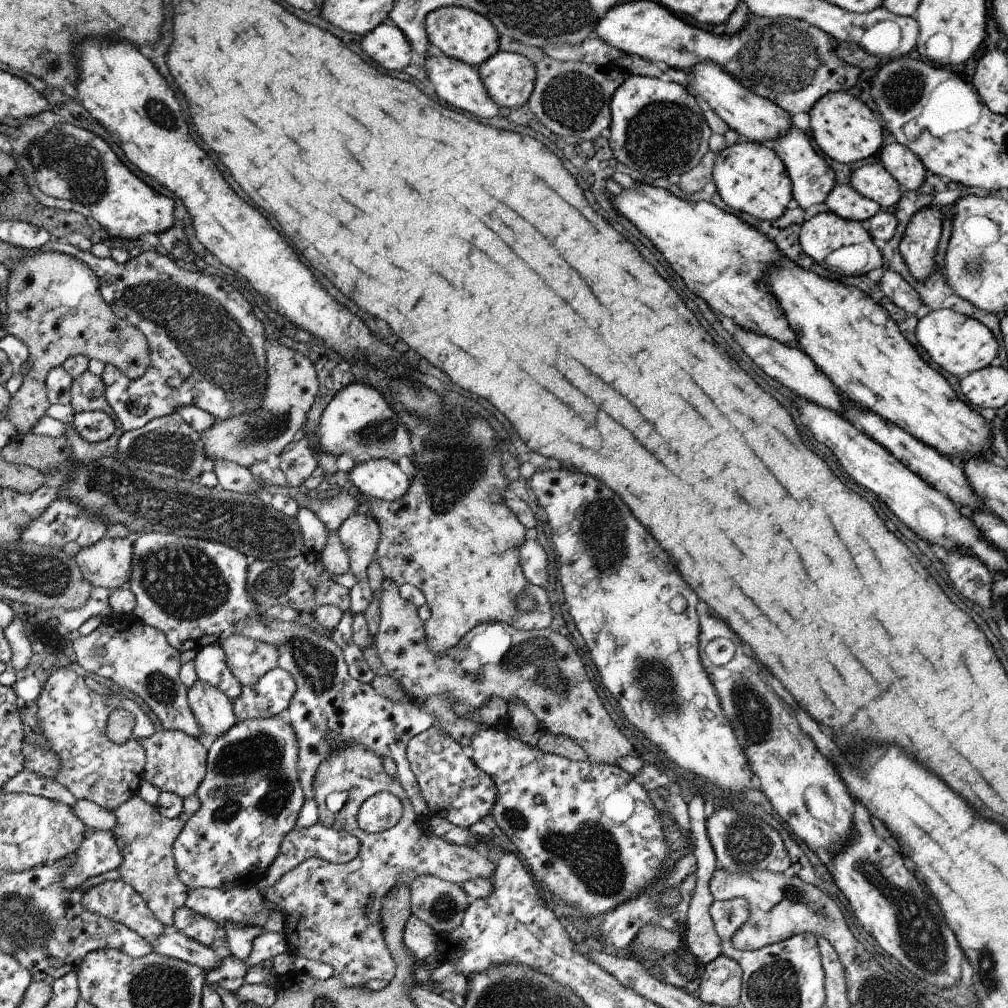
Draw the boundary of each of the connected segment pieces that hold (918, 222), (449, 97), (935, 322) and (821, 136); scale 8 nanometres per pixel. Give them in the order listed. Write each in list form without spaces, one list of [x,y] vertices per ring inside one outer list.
[[[941,205],[922,206],[906,227],[904,236],[899,242],[899,251],[918,282],[924,282],[936,273],[934,256],[942,232]]]
[[[432,54],[426,60],[421,60],[424,70],[428,74],[430,84],[434,86],[434,92],[440,96],[440,100],[446,100],[446,104],[470,112],[474,116],[480,118],[493,118],[495,116],[504,116],[508,114],[508,110],[503,110],[502,106],[498,106],[486,92],[482,78],[476,67],[470,66],[454,57],[444,56],[445,54]]]
[[[952,309],[930,311],[918,321],[916,338],[926,354],[961,381],[966,375],[986,368],[998,356],[998,343],[992,331],[979,320]]]
[[[842,91],[828,92],[812,106],[809,116],[809,135],[814,138],[818,148],[836,162],[852,164],[864,158],[876,158],[884,145],[884,127],[880,125],[875,112],[856,95]]]

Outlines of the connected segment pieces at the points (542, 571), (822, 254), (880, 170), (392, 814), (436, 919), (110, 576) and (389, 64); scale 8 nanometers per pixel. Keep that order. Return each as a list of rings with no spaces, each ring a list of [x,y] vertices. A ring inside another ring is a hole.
[[[525,540],[520,546],[520,566],[526,579],[533,585],[542,586],[548,578],[548,556],[538,541]]]
[[[832,211],[818,213],[811,220],[801,224],[799,241],[804,252],[810,256],[816,264],[824,265],[826,256],[830,256],[834,250],[848,248],[848,246],[858,246],[858,248],[862,248],[862,250],[868,252],[868,272],[874,270],[874,268],[885,266],[881,246],[873,240],[866,225],[861,222],[840,218],[840,216],[834,214]]]
[[[880,163],[864,164],[852,172],[849,185],[882,208],[892,208],[902,198],[898,181]]]
[[[382,791],[369,797],[359,810],[359,826],[368,833],[392,828],[403,816],[401,800],[391,792]]]
[[[430,874],[418,876],[410,882],[409,890],[412,915],[426,922],[436,934],[446,934],[446,932],[456,930],[460,926],[462,918],[464,918],[464,910],[470,906],[468,894],[464,892],[464,889],[458,883],[442,880],[438,876]]]
[[[102,537],[88,548],[80,547],[73,557],[88,582],[112,591],[130,580],[133,553],[134,543],[127,537]]]
[[[380,23],[361,40],[362,50],[386,70],[402,70],[416,61],[408,39],[396,25]]]

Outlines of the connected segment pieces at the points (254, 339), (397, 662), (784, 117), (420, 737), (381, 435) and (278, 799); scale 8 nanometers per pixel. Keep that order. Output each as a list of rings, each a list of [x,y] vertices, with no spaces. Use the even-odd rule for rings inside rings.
[[[56,242],[50,246],[50,250],[56,250],[58,252],[72,255],[82,262],[88,264],[92,270],[96,270],[96,274],[100,274],[100,282],[104,282],[104,298],[108,298],[108,302],[112,302],[112,306],[116,306],[116,314],[126,322],[132,322],[132,326],[136,326],[138,330],[143,331],[147,336],[147,348],[150,348],[150,366],[146,370],[146,374],[137,379],[131,379],[125,375],[121,370],[118,370],[117,366],[113,364],[106,364],[104,371],[101,374],[104,384],[107,386],[107,401],[115,411],[116,418],[120,421],[125,431],[133,431],[142,426],[146,426],[148,422],[157,418],[170,415],[175,412],[175,409],[179,409],[180,406],[195,406],[203,411],[209,412],[214,415],[216,419],[228,420],[232,416],[244,416],[244,414],[252,414],[256,412],[262,402],[264,402],[264,396],[266,396],[267,380],[266,378],[266,352],[264,352],[264,324],[252,314],[252,308],[250,304],[242,298],[242,294],[238,290],[234,290],[226,280],[220,276],[201,274],[200,272],[191,272],[178,267],[175,261],[166,255],[157,253],[154,250],[142,251],[136,258],[130,258],[125,263],[118,263],[112,259],[100,258],[94,256],[91,252],[82,252],[76,250],[74,246],[69,244],[62,244],[62,242]]]
[[[384,578],[380,592],[380,626],[372,646],[375,647],[378,658],[388,670],[388,674],[400,682],[407,697],[415,699],[448,692],[474,709],[484,707],[490,698],[502,696],[507,702],[518,698],[534,713],[542,730],[551,734],[566,734],[586,752],[590,762],[613,765],[620,758],[635,754],[630,740],[604,709],[602,700],[598,698],[592,682],[586,676],[584,664],[576,653],[576,648],[566,636],[554,630],[518,630],[504,622],[484,622],[467,632],[450,650],[432,654],[426,646],[425,623],[418,616],[417,608],[402,598],[399,585],[394,580]]]
[[[702,62],[702,64],[692,66],[686,72],[688,84],[690,84],[688,90],[692,94],[693,92],[700,94],[700,97],[707,103],[706,105],[710,106],[730,129],[738,132],[741,139],[771,145],[780,136],[788,134],[790,128],[794,126],[792,114],[788,114],[786,110],[770,102],[767,98],[754,94],[746,86],[742,86],[732,74],[728,74],[716,62]]]
[[[430,727],[408,741],[406,752],[410,768],[432,816],[469,829],[491,813],[496,802],[497,786],[484,770],[472,762],[467,748],[458,744],[454,738],[438,728]]]
[[[364,382],[348,384],[336,393],[322,411],[320,424],[315,432],[318,451],[334,454],[336,457],[348,454],[355,464],[372,458],[386,458],[397,463],[402,458],[412,460],[414,456],[414,449],[410,445],[410,432],[402,424],[398,414],[392,410],[384,396],[374,390],[374,386]]]
[[[270,716],[264,718],[248,718],[238,721],[234,726],[228,728],[228,732],[224,732],[222,736],[216,738],[208,750],[208,774],[203,782],[200,782],[198,793],[201,807],[192,816],[185,817],[186,825],[183,832],[179,834],[178,840],[174,844],[175,861],[178,863],[179,877],[183,879],[183,883],[190,889],[195,888],[218,888],[218,890],[232,890],[233,888],[247,889],[256,887],[256,884],[266,878],[266,870],[268,866],[276,860],[280,845],[284,836],[294,829],[296,821],[299,820],[300,810],[304,804],[304,790],[300,786],[299,778],[299,754],[300,742],[296,742],[296,730],[292,728],[291,723],[286,723],[278,716]]]

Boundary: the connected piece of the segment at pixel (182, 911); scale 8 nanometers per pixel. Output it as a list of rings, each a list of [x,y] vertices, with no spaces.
[[[182,906],[176,910],[174,916],[174,928],[183,932],[188,938],[197,940],[200,944],[213,947],[217,951],[225,951],[227,946],[227,936],[225,928],[216,924],[198,912],[192,912],[190,908]]]

